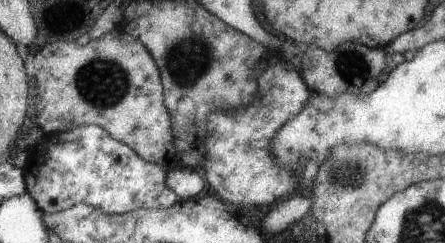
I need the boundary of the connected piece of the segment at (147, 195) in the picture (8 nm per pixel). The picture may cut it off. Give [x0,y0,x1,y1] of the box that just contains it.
[26,124,179,215]

